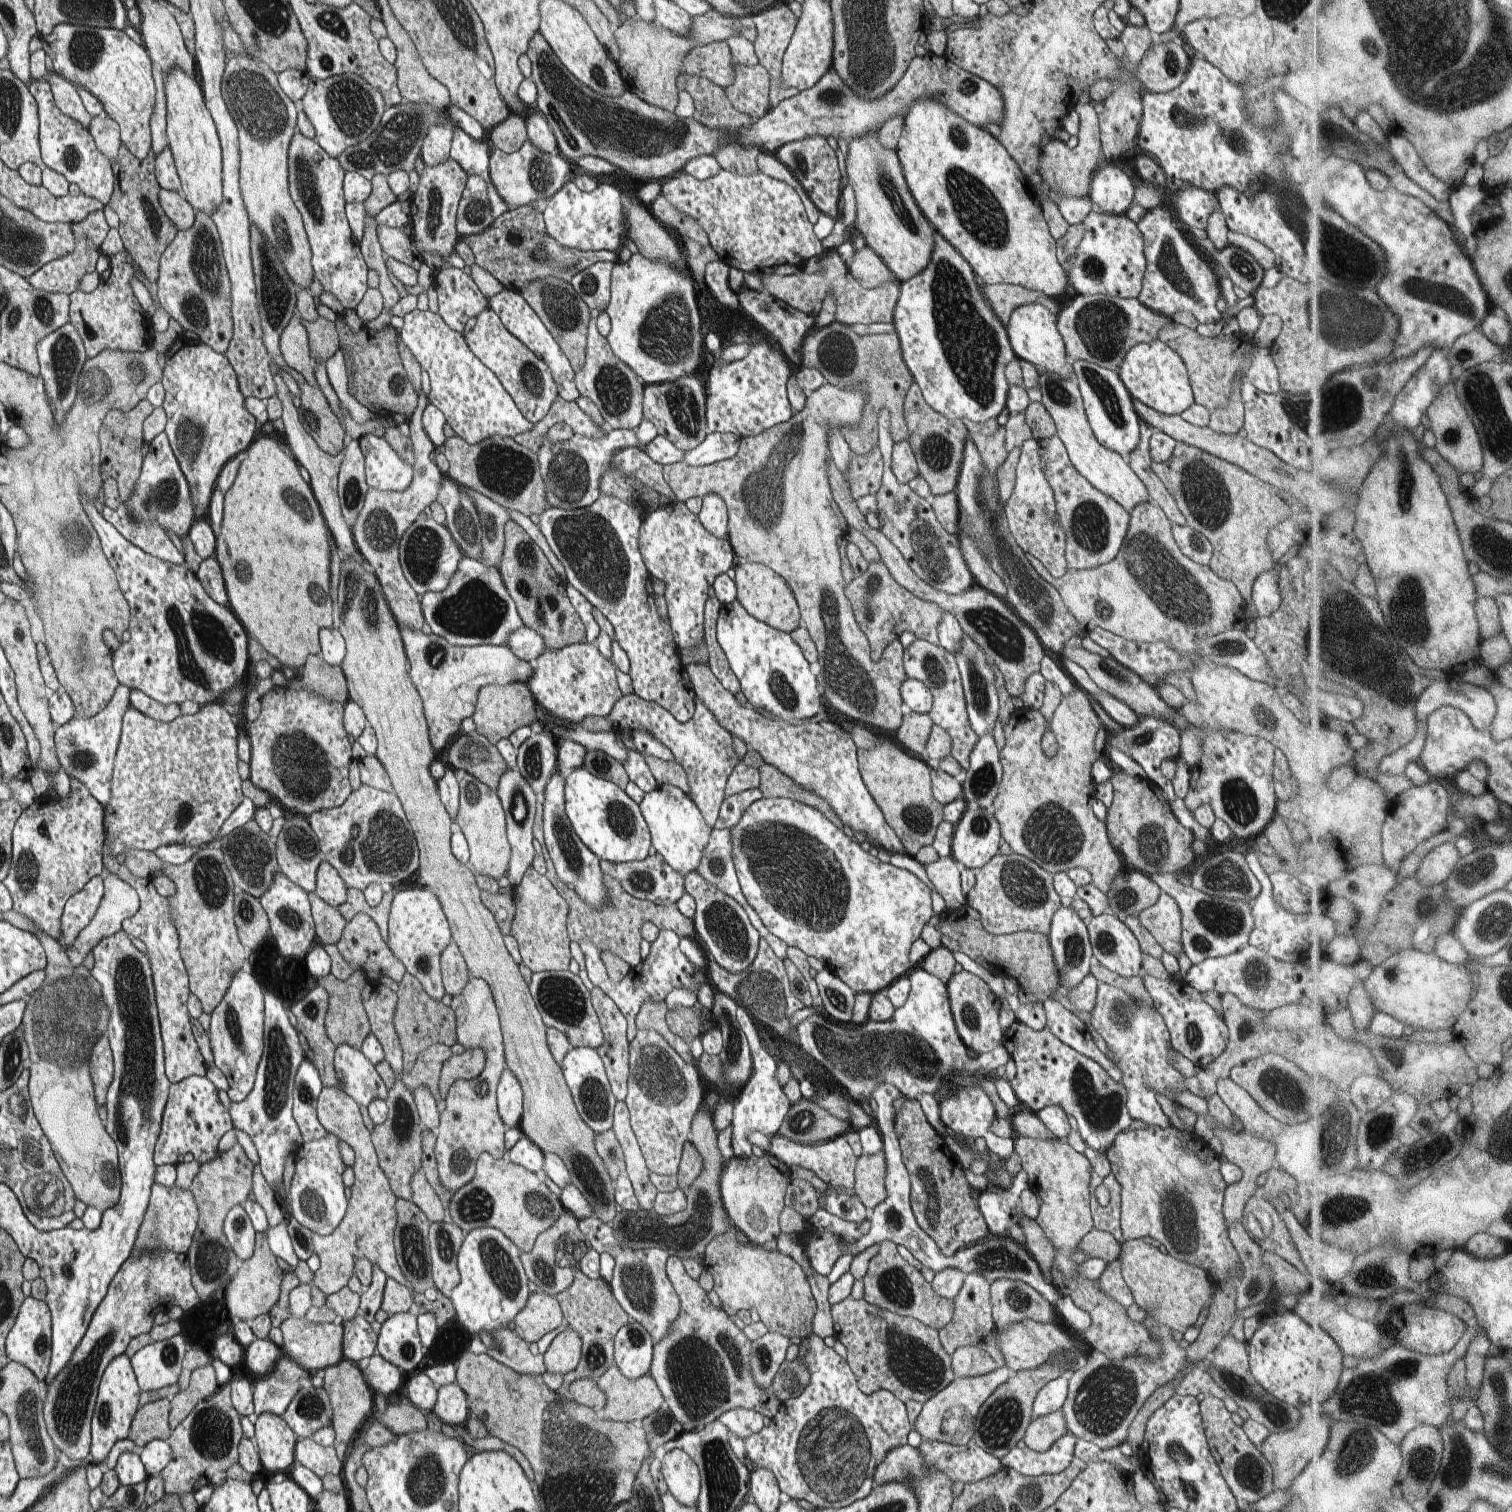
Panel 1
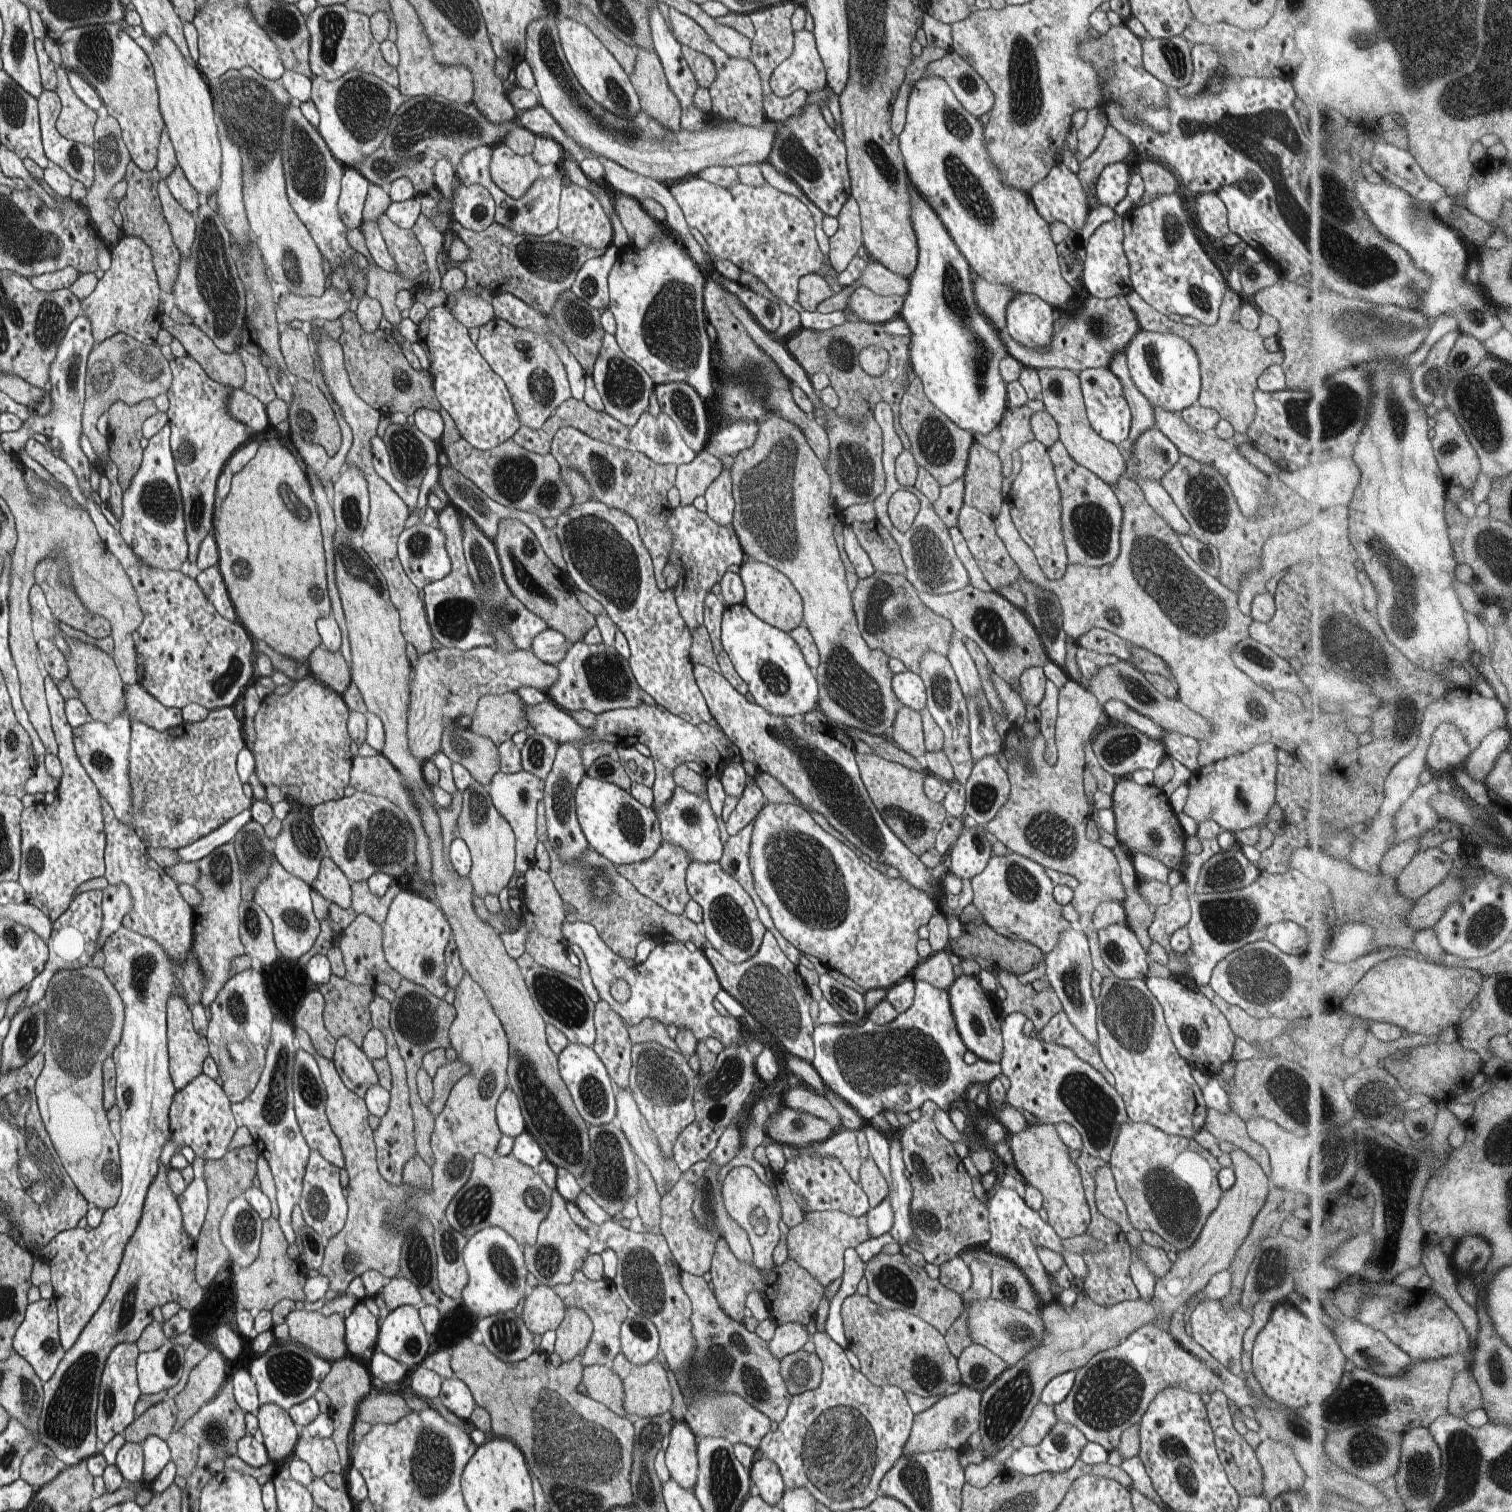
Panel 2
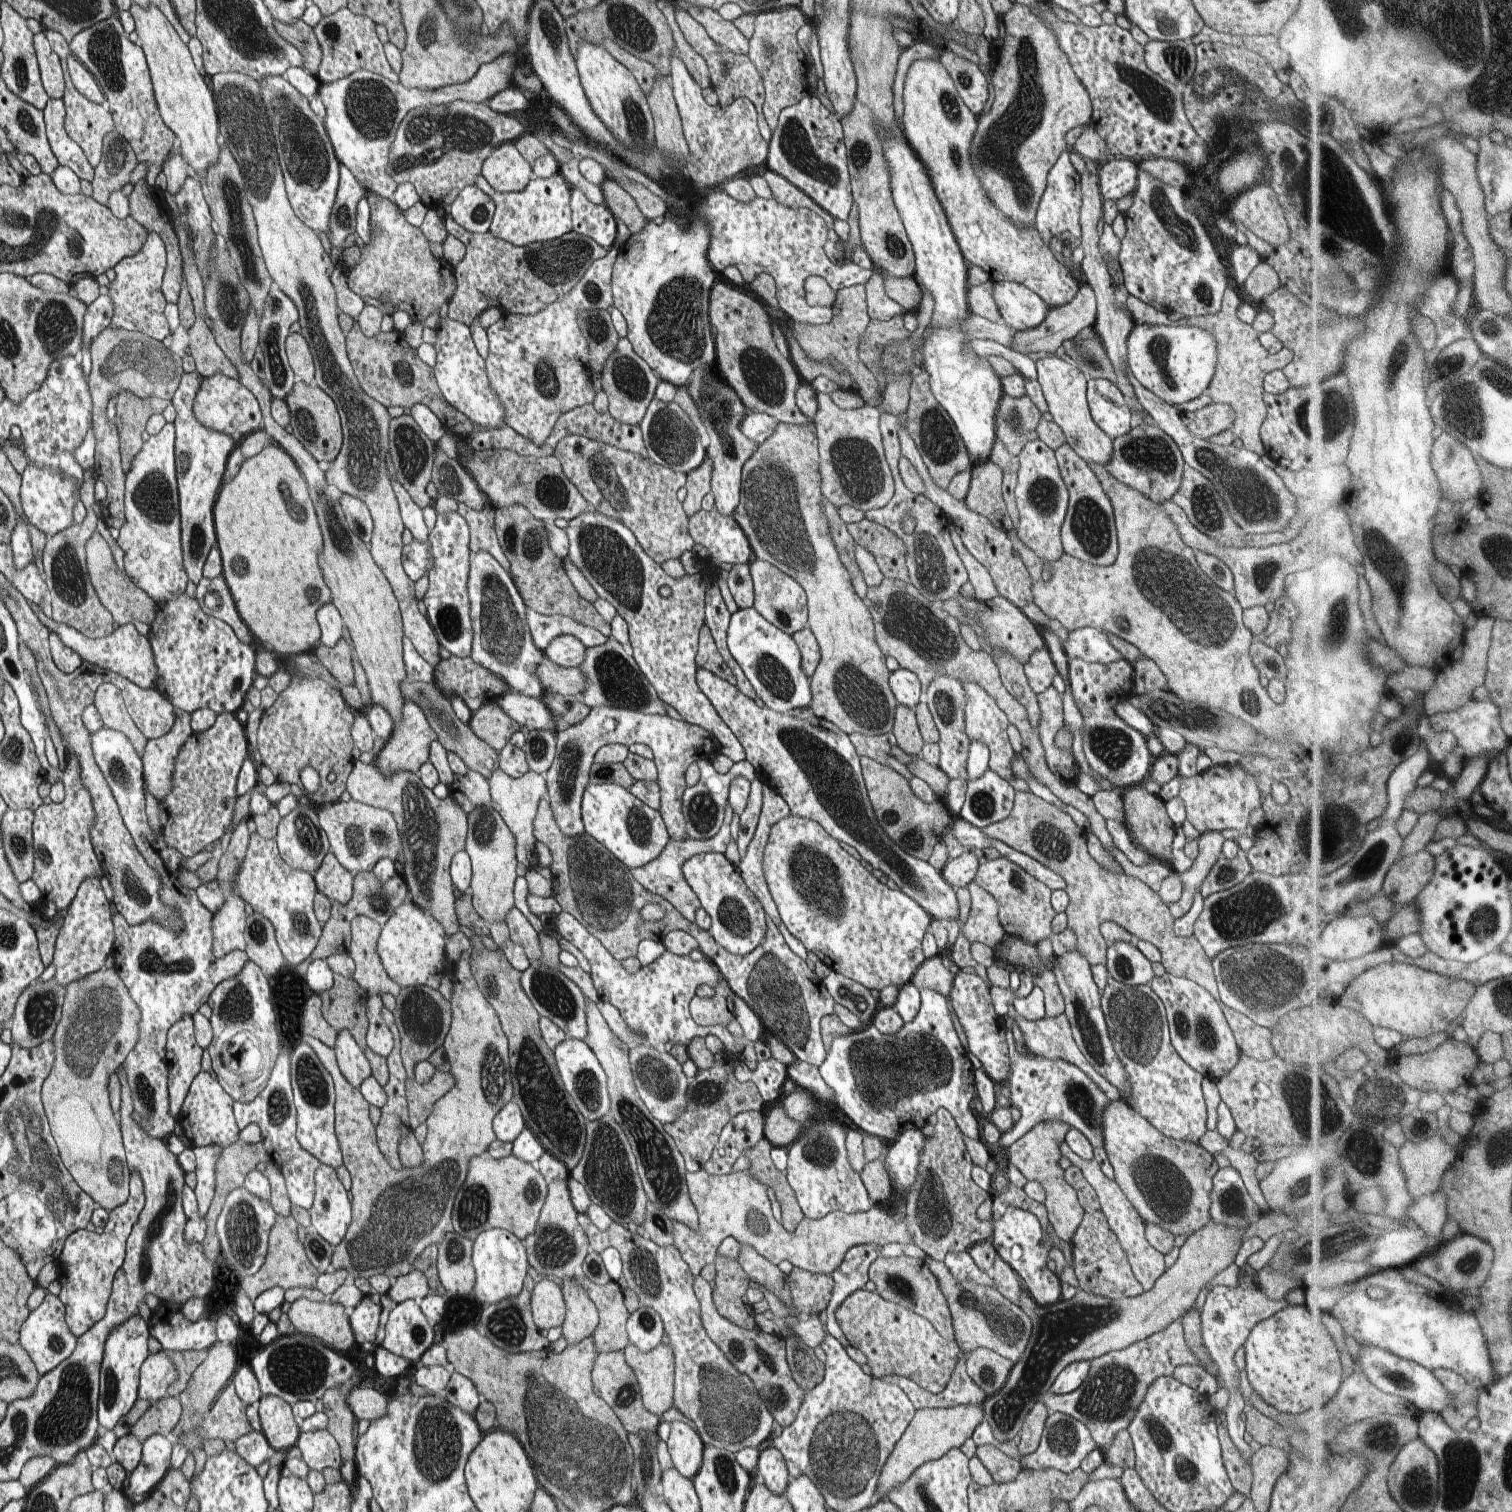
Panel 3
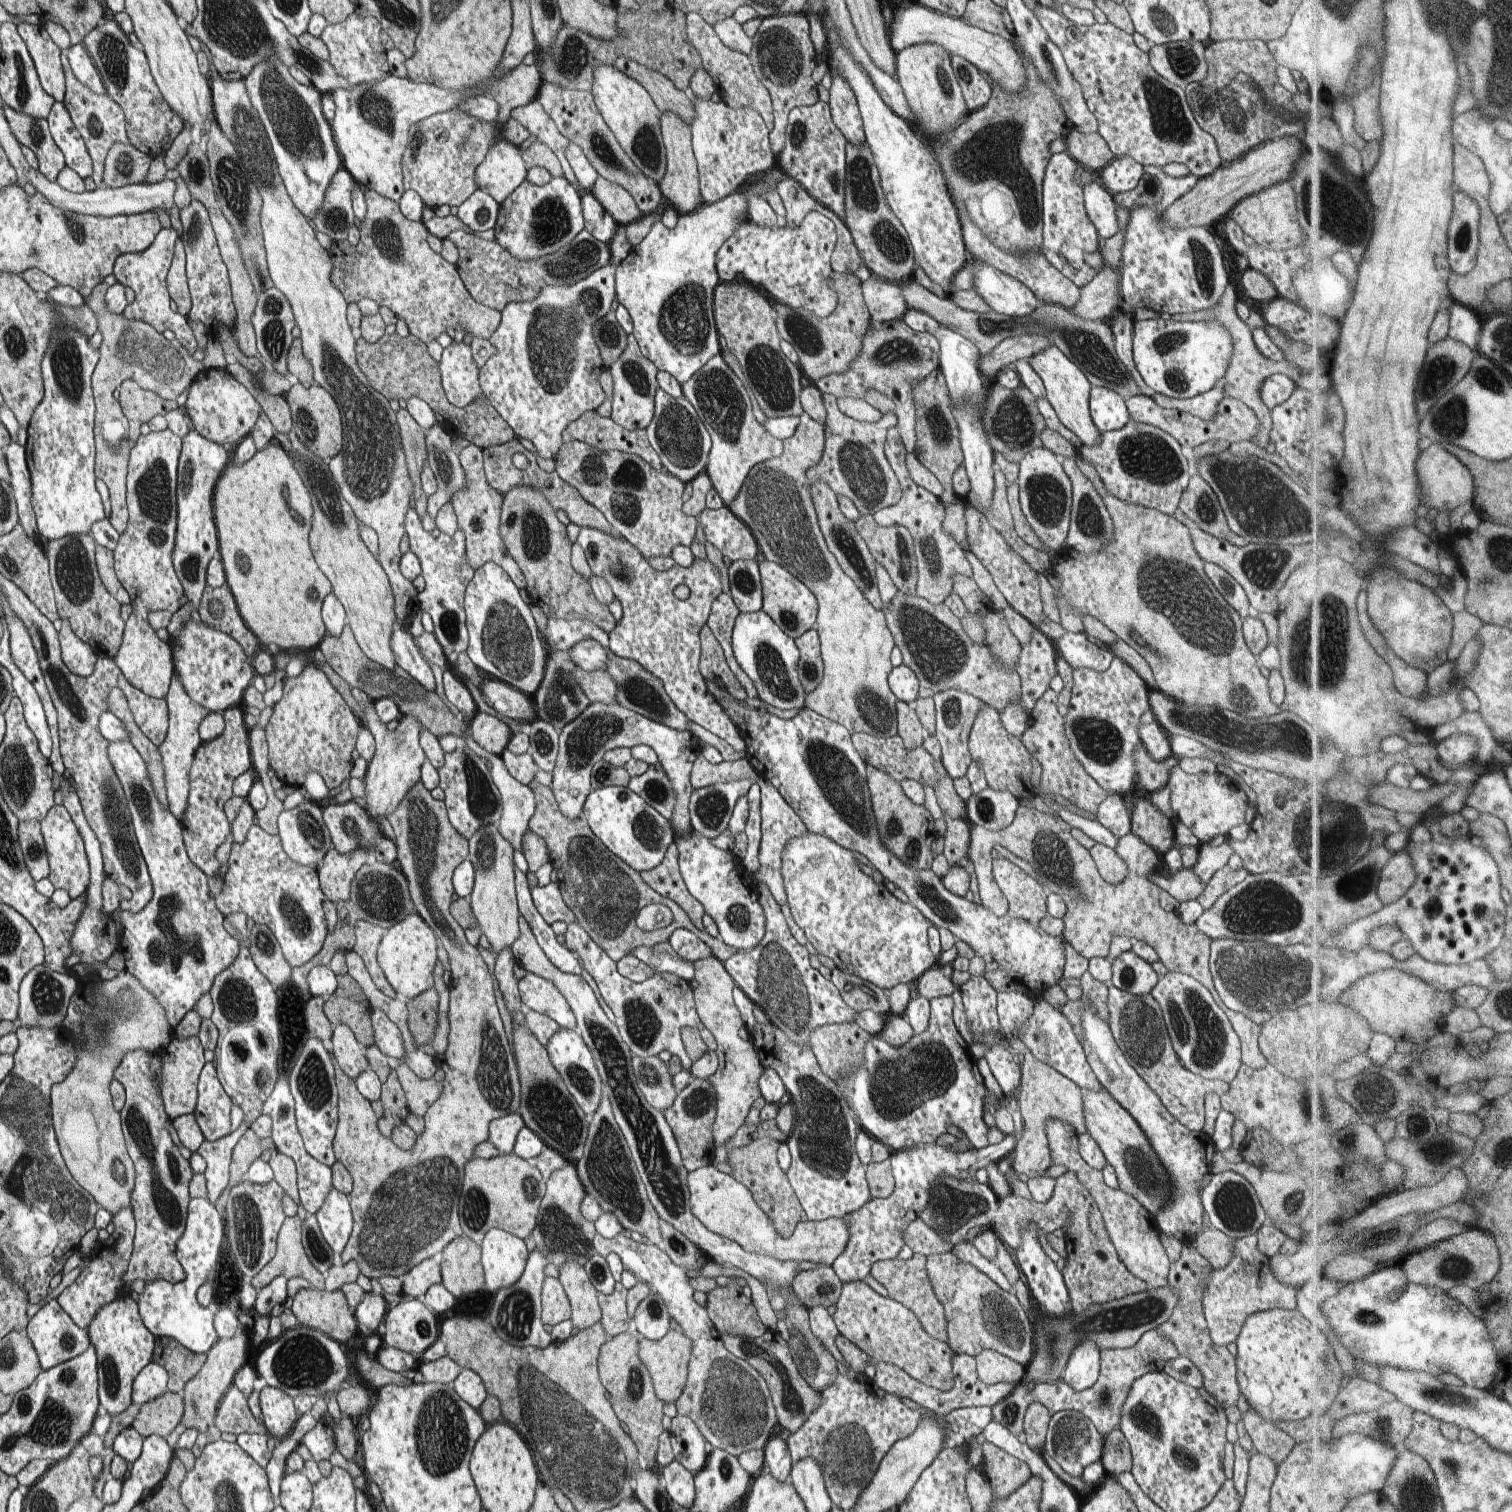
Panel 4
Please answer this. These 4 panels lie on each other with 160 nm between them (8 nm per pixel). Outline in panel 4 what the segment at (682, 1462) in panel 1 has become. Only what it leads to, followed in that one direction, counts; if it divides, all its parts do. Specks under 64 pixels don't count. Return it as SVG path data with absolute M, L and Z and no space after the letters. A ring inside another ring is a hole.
M684 1415L671 1418L669 1433L675 1459L695 1475L706 1464L707 1439L696 1423Z

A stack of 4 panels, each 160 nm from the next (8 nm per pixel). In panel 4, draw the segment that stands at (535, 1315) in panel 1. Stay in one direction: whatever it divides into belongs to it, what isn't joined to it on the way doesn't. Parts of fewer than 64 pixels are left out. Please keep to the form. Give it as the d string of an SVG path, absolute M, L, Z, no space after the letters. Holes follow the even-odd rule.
M546 1277L541 1290L541 1319L554 1326L571 1318L571 1304L559 1278Z

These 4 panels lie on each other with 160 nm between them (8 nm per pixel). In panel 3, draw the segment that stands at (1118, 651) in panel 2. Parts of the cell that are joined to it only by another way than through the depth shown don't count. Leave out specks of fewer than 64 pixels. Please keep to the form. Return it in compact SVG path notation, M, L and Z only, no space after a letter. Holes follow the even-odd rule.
M1084 627L1069 632L1068 639L1062 644L1069 659L1082 659L1089 663L1107 665L1122 658L1110 645L1102 630Z

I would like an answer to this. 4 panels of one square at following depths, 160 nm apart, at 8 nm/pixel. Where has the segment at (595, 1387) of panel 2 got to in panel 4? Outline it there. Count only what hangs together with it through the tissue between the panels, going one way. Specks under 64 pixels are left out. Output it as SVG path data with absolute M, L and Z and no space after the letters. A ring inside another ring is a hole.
M627 1331L609 1337L600 1347L598 1359L599 1377L610 1394L612 1408L622 1424L628 1426L628 1434L637 1446L637 1451L648 1461L656 1460L658 1436L662 1434L664 1401L657 1397L648 1367L639 1357L639 1341Z

